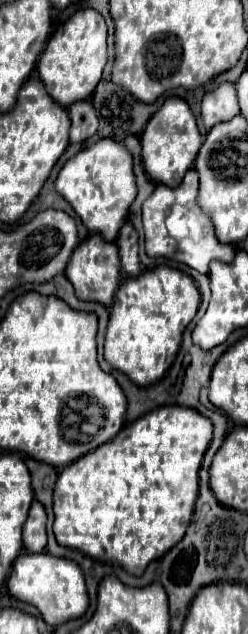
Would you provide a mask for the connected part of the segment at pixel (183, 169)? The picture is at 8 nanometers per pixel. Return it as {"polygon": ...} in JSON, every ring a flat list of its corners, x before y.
{"polygon":[[169,97,165,101,165,105,153,115,153,121,149,121,149,125,145,127,145,133,141,137,145,171,149,173,149,177,155,183,165,183,169,187,177,187,183,181,185,173,193,167,201,143,203,143,203,137,197,129,197,123,195,123,195,117,193,117,189,105,183,99]]}

